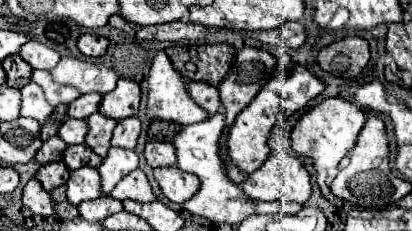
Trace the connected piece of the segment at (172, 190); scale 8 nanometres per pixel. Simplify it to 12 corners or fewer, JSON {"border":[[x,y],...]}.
{"border":[[176,166],[154,168],[162,194],[176,204],[198,192],[198,178]]}

